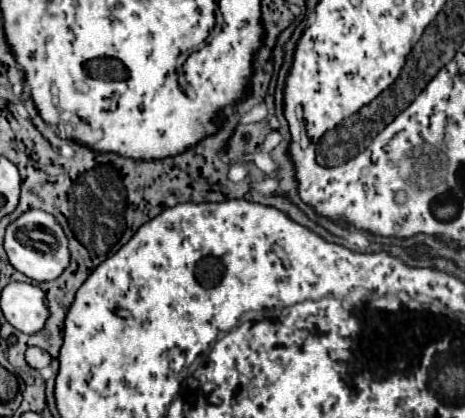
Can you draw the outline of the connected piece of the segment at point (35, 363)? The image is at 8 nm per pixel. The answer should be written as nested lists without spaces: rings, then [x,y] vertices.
[[[27,347],[27,351],[25,351],[25,361],[27,361],[29,367],[33,367],[33,369],[43,369],[43,367],[49,365],[51,357],[49,357],[47,351],[43,351],[43,349],[39,349],[39,347]]]

